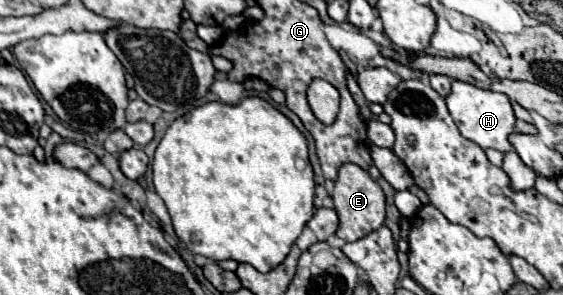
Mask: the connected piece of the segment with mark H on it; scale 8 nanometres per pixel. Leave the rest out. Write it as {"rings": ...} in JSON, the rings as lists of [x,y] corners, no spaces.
{"rings":[[[454,80],[452,82],[452,92],[446,98],[448,110],[456,122],[456,126],[460,128],[462,136],[476,142],[480,148],[496,148],[500,152],[510,152],[512,144],[508,142],[508,136],[514,132],[514,110],[512,104],[508,100],[506,94],[500,92],[492,92],[492,90],[482,90],[476,88],[472,84]]]}

